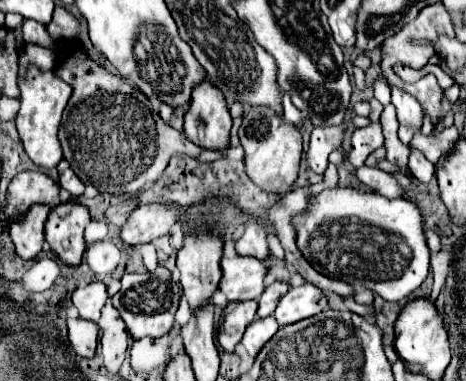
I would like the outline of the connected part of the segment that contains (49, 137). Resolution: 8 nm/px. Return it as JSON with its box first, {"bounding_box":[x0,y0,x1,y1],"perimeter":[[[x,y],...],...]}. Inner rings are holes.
{"bounding_box":[16,65,72,167],"perimeter":[[[30,65],[24,79],[18,81],[20,87],[20,111],[16,115],[16,129],[24,151],[40,167],[56,167],[62,159],[62,147],[58,139],[58,127],[62,121],[62,111],[72,95],[72,87],[56,77],[54,71],[42,71],[36,65]]]}

